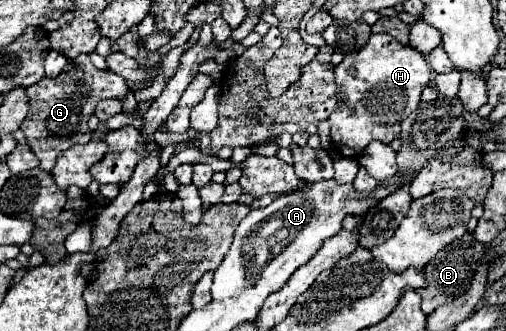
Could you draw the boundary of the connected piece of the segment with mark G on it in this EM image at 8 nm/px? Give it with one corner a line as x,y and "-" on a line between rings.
77,55
57,77
43,77
39,83
27,87
29,97
29,115
21,125
21,131
27,135
27,145
41,161
43,171
51,171
57,155
73,145
89,143
91,133
87,127
89,115
95,111
95,105
101,99
117,97
123,99
127,93
127,83
123,77
109,71
97,69
87,55

